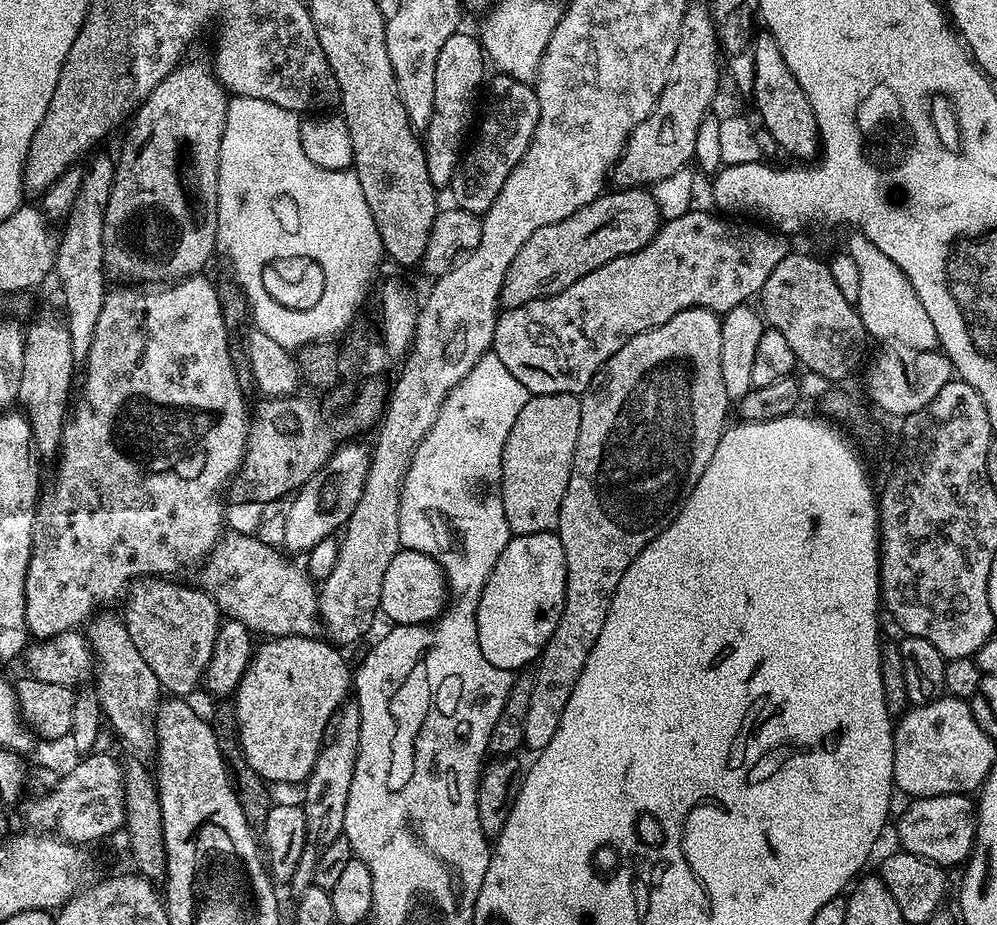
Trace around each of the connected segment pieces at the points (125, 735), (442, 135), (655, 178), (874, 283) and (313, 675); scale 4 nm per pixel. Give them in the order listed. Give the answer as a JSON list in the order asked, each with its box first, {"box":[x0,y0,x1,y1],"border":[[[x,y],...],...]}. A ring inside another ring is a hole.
[{"box":[86,613,162,755],"border":[[[99,613],[89,621],[86,628],[88,642],[92,647],[96,663],[94,689],[102,709],[103,717],[115,732],[132,748],[148,755],[155,749],[156,732],[153,728],[156,709],[162,698],[162,689],[154,670],[147,665],[142,654],[130,638],[123,619],[110,614]]]},{"box":[422,30,486,190],"border":[[[457,30],[453,36],[446,38],[446,46],[442,46],[442,54],[438,54],[438,70],[434,70],[434,114],[422,143],[426,154],[426,170],[430,170],[430,182],[437,190],[447,189],[451,185],[470,136],[468,127],[471,124],[473,127],[477,115],[476,99],[482,96],[486,84],[486,55],[481,41],[464,31]]]},{"box":[611,3,722,189],"border":[[[689,3],[662,94],[650,115],[632,131],[624,153],[611,173],[611,183],[617,189],[655,186],[662,178],[670,178],[670,174],[693,163],[698,128],[713,111],[712,103],[720,88],[722,49],[716,26],[712,9],[707,3]]]},{"box":[846,231,940,351],"border":[[[853,231],[848,240],[846,253],[858,266],[861,286],[856,302],[856,313],[862,318],[862,326],[868,331],[869,337],[877,341],[890,338],[898,338],[917,350],[930,351],[940,343],[940,338],[934,328],[934,322],[930,320],[930,314],[926,314],[926,306],[918,298],[914,286],[906,278],[901,268],[896,266],[870,238],[866,238],[861,232]]]},{"box":[234,636,354,785],"border":[[[278,636],[268,638],[263,641],[264,645],[257,647],[252,654],[252,660],[248,663],[246,674],[242,678],[242,682],[237,686],[234,693],[234,703],[236,706],[236,721],[240,727],[240,745],[244,751],[246,762],[250,762],[250,766],[259,776],[262,777],[269,785],[275,784],[296,784],[303,785],[308,779],[310,770],[314,766],[314,762],[320,753],[320,747],[324,744],[324,735],[328,729],[328,724],[334,719],[336,712],[349,699],[350,689],[354,684],[354,672],[344,661],[344,656],[339,647],[335,643],[329,642],[324,638],[313,638],[310,636]]]}]

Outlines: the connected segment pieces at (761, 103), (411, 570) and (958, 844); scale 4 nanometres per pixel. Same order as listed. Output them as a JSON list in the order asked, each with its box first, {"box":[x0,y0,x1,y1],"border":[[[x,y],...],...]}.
[{"box":[751,30,820,162],"border":[[[767,30],[761,31],[754,40],[751,49],[754,58],[754,82],[752,83],[751,99],[756,99],[756,112],[760,115],[759,123],[774,138],[777,149],[797,156],[797,161],[808,162],[817,155],[820,147],[820,131],[814,118],[814,110],[802,90],[798,86],[798,78],[790,74],[790,66],[786,66],[786,58],[782,58],[782,50],[778,50],[778,42]]]},{"box":[380,547,448,625],"border":[[[401,547],[386,568],[386,578],[382,578],[380,612],[388,615],[393,625],[431,624],[440,617],[448,601],[448,581],[440,563],[418,550]]]},{"box":[896,792,977,870],"border":[[[955,792],[945,796],[922,796],[911,801],[912,804],[900,816],[896,832],[900,835],[899,847],[905,852],[921,856],[931,864],[939,864],[945,870],[951,870],[955,864],[963,865],[971,856],[976,842],[977,805],[967,795]]]}]

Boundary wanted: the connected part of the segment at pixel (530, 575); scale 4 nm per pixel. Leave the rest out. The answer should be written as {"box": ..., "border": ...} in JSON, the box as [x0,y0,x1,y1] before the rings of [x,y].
{"box":[476,531,567,673],"border":[[[555,531],[513,536],[508,541],[506,550],[502,550],[482,590],[482,598],[478,602],[476,615],[478,646],[482,646],[482,654],[486,654],[486,662],[490,662],[490,666],[498,666],[502,670],[515,673],[516,668],[526,667],[531,660],[532,663],[539,661],[541,652],[550,642],[562,618],[567,577],[566,554],[562,550],[560,537]]]}

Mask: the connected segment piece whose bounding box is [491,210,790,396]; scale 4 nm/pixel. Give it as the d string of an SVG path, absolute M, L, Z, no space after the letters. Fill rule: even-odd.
M689 210L689 212L682 214L678 218L664 220L660 225L660 231L656 233L656 237L646 246L642 246L642 250L638 250L634 254L626 254L625 256L614 258L610 262L606 262L606 266L598 266L598 270L587 272L585 276L578 278L578 282L574 282L574 286L566 286L566 290L562 290L553 296L538 298L534 302L526 302L526 306L518 306L517 308L501 311L496 317L496 329L494 330L491 351L502 360L503 365L514 374L529 394L534 396L541 396L542 394L580 396L593 387L594 381L601 375L602 369L607 365L609 358L614 354L618 354L618 350L622 350L622 346L626 346L626 342L630 342L630 338L670 322L670 318L674 318L674 314L678 314L682 310L708 308L714 313L725 314L740 304L748 304L753 297L760 293L766 278L770 278L774 266L778 266L778 262L782 262L782 258L788 256L790 251L790 245L788 245L789 237L785 233L769 230L764 226L753 226L748 222L732 222L736 224L727 224L726 221L719 220L719 218L724 219L719 215L716 215L716 217L711 216L708 212L696 211Z

